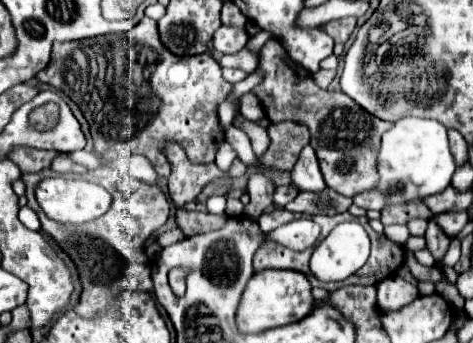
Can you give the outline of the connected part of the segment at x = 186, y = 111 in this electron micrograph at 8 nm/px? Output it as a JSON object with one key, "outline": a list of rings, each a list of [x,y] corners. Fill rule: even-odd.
{"outline":[[[147,16],[129,34],[109,34],[63,44],[55,42],[51,62],[43,72],[37,74],[37,78],[45,84],[55,86],[57,90],[63,90],[81,108],[85,120],[89,122],[95,152],[99,156],[113,160],[121,156],[143,154],[151,160],[161,178],[167,178],[171,174],[171,166],[165,156],[167,142],[181,144],[191,162],[207,164],[215,160],[217,146],[221,144],[221,138],[225,138],[225,132],[217,118],[217,106],[223,102],[223,96],[231,92],[233,86],[221,76],[219,62],[213,60],[211,54],[177,58],[163,46],[157,22]],[[141,120],[151,122],[147,122],[141,130]]]}

